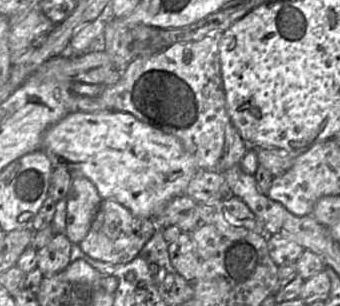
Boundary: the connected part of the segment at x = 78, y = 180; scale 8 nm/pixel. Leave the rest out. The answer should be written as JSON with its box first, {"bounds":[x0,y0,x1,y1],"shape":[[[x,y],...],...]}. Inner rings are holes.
{"bounds":[65,174,102,243],"shape":[[[73,174],[67,194],[65,234],[71,243],[80,243],[88,234],[102,198],[95,185],[81,174]]]}

